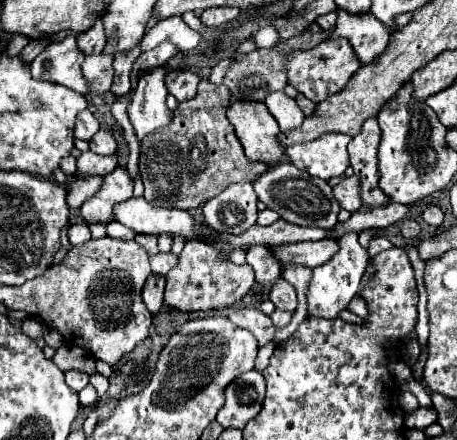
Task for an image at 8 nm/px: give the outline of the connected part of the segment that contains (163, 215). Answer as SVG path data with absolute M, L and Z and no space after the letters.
M132 197L132 199L128 199L128 201L118 203L118 205L114 207L114 215L116 215L116 221L118 221L118 223L122 223L122 225L126 225L126 227L130 227L130 229L134 229L136 233L142 233L142 235L156 235L156 237L160 237L160 235L166 233L166 235L170 235L170 237L180 235L180 237L184 237L186 241L204 239L206 243L210 243L210 245L218 251L218 257L220 257L220 259L226 259L226 261L230 261L232 251L236 251L236 247L232 247L230 243L224 243L214 229L210 229L206 223L196 221L188 211L154 207L154 205L146 203L144 197Z

